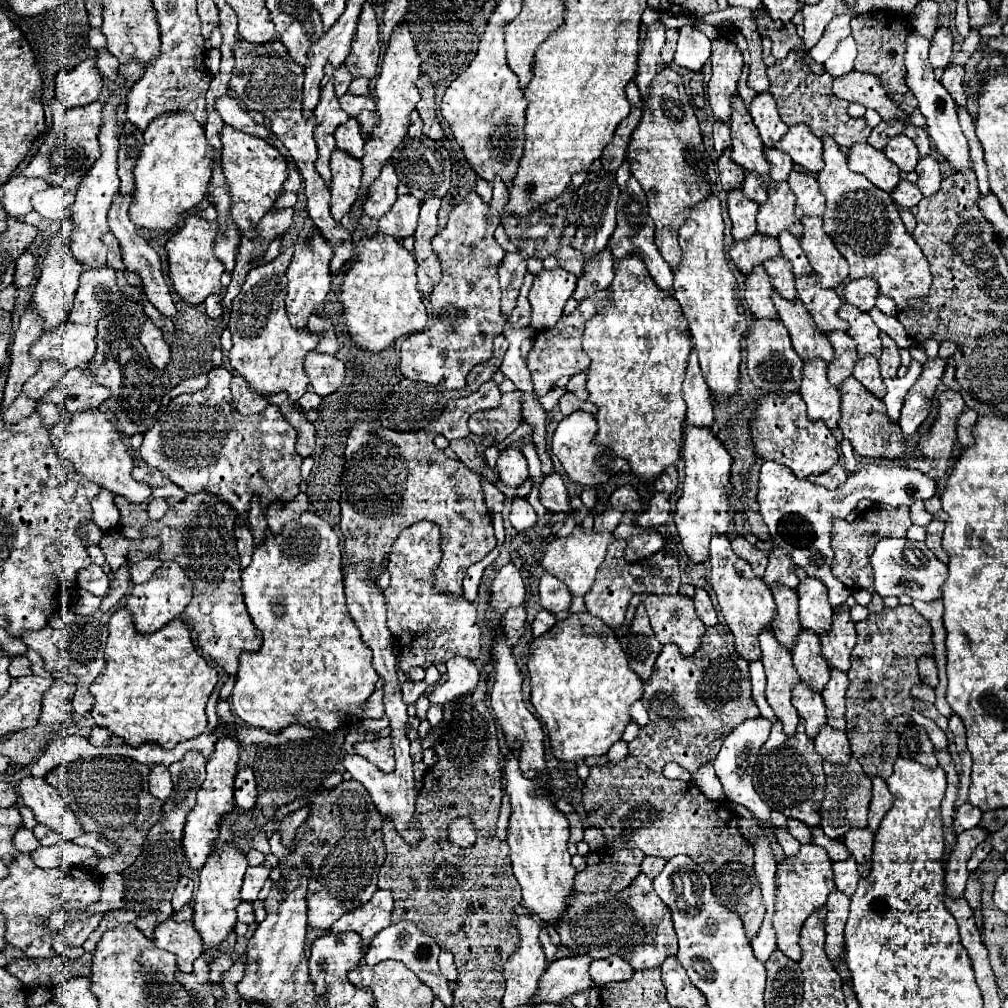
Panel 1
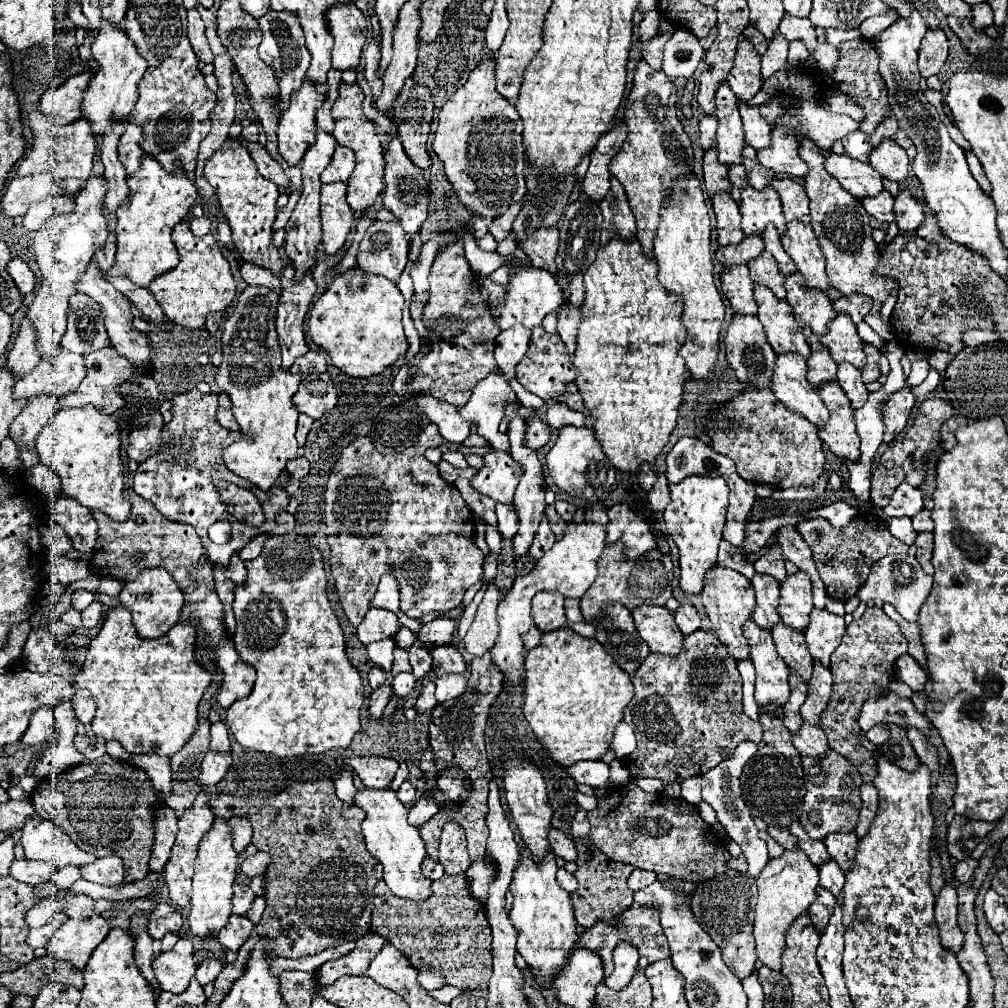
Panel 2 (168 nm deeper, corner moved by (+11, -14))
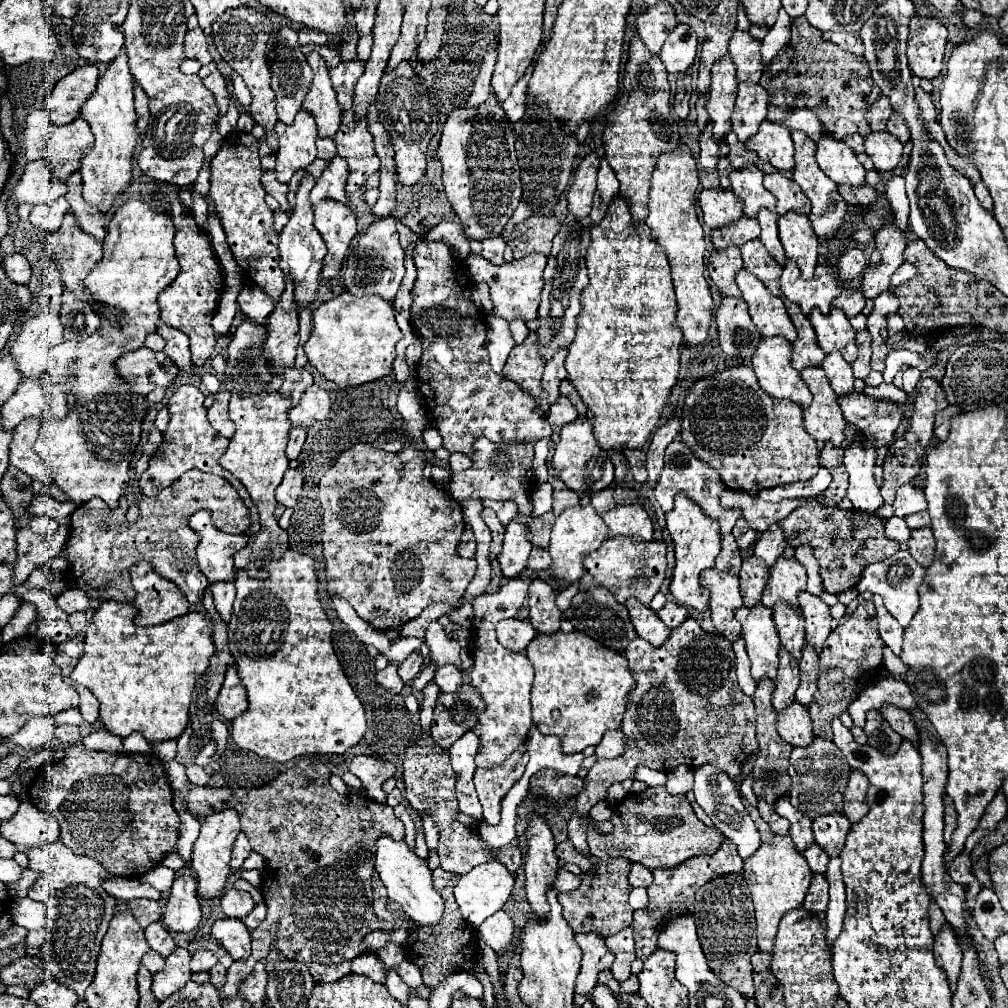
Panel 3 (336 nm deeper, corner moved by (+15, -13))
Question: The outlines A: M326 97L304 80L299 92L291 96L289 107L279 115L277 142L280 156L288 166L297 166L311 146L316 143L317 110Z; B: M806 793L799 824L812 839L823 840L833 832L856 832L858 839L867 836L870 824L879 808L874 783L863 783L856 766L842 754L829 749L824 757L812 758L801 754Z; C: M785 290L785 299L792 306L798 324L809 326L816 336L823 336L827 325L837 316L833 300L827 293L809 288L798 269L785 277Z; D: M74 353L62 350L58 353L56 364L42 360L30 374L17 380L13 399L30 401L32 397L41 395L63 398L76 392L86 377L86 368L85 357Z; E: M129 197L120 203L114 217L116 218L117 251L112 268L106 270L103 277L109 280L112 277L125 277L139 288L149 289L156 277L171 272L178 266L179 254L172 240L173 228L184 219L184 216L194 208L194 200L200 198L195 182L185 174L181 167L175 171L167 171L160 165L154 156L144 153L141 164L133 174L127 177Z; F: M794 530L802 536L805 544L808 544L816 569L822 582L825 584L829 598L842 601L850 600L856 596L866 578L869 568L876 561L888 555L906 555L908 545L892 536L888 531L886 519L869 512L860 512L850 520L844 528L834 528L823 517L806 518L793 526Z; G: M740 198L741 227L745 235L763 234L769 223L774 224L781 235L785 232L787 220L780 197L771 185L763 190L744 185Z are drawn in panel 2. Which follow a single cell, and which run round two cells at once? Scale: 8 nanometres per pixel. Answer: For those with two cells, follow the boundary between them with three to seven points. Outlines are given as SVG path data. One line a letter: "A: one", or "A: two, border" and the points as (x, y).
A: one
B: two, border (862, 782), (859, 786), (860, 807), (854, 830)
C: one
D: one
E: one
F: one
G: one

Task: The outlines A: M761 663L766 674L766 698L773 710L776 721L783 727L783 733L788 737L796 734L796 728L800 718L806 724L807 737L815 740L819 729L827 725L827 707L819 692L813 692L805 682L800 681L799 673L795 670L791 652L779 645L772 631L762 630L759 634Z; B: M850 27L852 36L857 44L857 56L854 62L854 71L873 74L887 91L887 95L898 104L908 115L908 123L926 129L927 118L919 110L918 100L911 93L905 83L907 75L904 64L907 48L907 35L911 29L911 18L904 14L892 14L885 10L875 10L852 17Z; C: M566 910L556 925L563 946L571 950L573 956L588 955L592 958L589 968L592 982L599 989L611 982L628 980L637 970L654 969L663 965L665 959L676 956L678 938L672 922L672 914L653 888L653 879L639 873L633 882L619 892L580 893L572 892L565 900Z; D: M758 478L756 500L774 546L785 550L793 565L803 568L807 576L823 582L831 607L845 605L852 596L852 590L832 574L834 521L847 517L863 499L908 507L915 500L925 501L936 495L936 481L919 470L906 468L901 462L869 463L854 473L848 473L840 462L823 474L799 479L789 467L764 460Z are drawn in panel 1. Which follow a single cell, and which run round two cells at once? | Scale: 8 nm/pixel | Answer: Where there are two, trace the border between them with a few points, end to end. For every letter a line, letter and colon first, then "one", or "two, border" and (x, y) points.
A: two, border (800, 681), (791, 692), (792, 706), (800, 717)
B: one
C: two, border (592, 960), (620, 956), (635, 971)
D: two, border (848, 473), (847, 478), (835, 489), (828, 489), (807, 479)

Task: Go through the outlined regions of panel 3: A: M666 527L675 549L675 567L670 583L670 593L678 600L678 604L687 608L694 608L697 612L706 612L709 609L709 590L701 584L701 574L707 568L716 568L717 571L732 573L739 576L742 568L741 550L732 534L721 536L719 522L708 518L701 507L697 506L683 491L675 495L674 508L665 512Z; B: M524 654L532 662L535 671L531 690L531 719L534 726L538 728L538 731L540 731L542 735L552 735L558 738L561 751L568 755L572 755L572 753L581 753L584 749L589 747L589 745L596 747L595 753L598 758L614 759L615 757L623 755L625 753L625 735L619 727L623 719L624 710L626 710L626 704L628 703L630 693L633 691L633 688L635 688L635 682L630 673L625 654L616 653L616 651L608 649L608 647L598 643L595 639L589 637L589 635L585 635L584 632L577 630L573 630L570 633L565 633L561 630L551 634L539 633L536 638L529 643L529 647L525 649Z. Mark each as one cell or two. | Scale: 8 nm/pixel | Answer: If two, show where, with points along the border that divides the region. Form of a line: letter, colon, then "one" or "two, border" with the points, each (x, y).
A: two, border (721, 536), (720, 548), (714, 560), (715, 567)
B: two, border (618, 729), (608, 729), (601, 736), (597, 746)

